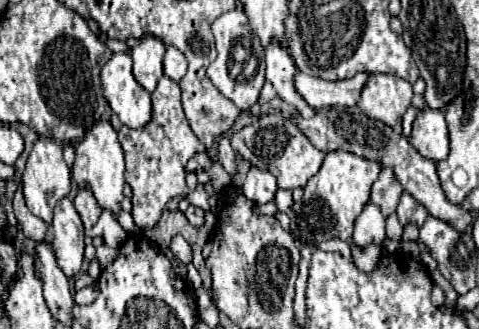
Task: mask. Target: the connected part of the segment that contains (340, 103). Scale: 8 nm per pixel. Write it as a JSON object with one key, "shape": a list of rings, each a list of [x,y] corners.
{"shape":[[[303,72],[295,74],[295,88],[305,98],[305,102],[315,108],[351,108],[357,104],[361,88],[367,80],[367,74],[355,74],[351,80],[327,82]]]}

